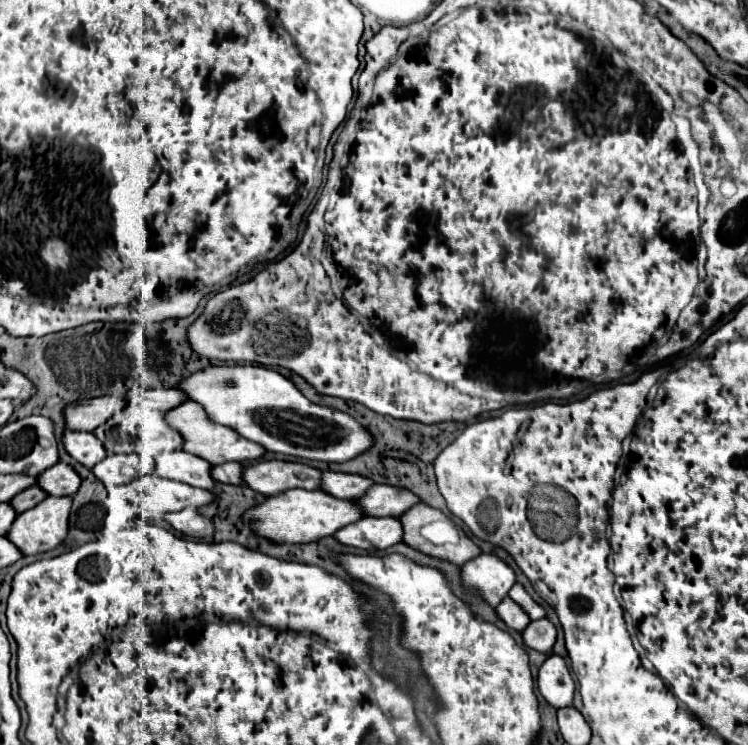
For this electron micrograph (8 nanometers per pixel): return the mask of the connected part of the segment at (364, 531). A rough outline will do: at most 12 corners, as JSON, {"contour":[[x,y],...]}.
{"contour":[[361,517],[333,537],[385,551],[401,541],[395,517]]}

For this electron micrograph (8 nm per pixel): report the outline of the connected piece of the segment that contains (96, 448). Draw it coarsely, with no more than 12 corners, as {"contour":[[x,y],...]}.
{"contour":[[66,430],[65,451],[85,467],[107,455],[93,433]]}

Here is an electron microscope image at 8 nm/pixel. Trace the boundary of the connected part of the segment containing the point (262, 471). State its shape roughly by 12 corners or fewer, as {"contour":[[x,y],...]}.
{"contour":[[259,461],[243,483],[265,495],[317,489],[321,471],[303,463]]}

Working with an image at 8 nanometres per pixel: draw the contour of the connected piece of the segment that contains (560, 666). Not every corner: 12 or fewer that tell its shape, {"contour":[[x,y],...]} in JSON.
{"contour":[[547,657],[537,689],[555,709],[573,703],[575,683],[563,657]]}

